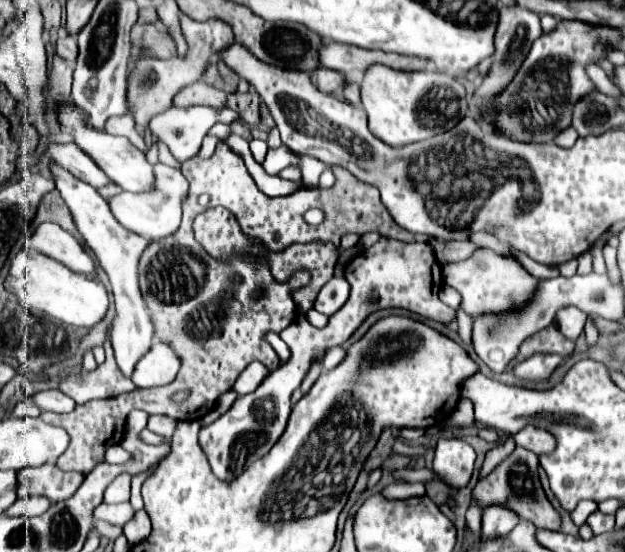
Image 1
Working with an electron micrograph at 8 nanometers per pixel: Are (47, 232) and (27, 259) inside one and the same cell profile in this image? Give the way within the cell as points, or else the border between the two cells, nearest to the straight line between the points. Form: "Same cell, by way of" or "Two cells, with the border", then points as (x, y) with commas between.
Two cells, with the border (30, 247), (36, 252), (47, 255), (51, 259), (56, 259), (59, 263), (63, 263), (63, 265), (72, 269), (75, 273), (95, 274)

